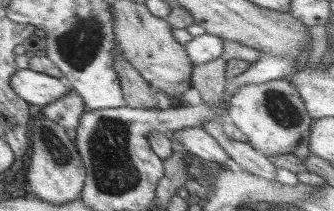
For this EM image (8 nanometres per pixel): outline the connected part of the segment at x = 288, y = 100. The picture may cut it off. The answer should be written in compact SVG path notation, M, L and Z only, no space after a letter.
M282 79L238 88L229 98L226 118L244 133L244 141L265 157L293 153L298 148L302 134L311 129L313 121L300 98L299 90Z

